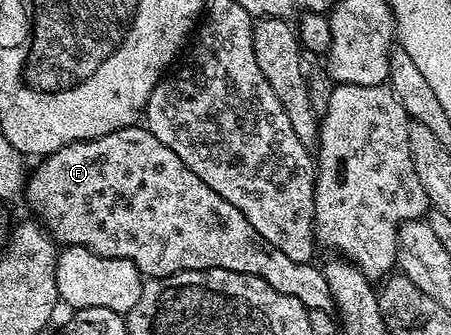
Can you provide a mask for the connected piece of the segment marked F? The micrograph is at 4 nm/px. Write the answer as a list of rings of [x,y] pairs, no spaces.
[[[135,124],[118,131],[110,131],[106,135],[95,137],[92,141],[75,141],[69,145],[63,145],[58,151],[47,154],[41,161],[44,162],[33,173],[31,170],[26,177],[28,205],[32,208],[33,214],[31,213],[31,216],[39,222],[44,232],[61,246],[77,245],[78,247],[86,247],[103,257],[130,259],[130,263],[134,263],[134,267],[138,267],[141,274],[148,279],[168,277],[172,273],[181,273],[187,269],[238,271],[239,273],[262,278],[266,283],[270,283],[270,287],[274,287],[274,291],[282,291],[286,295],[298,299],[309,310],[331,310],[333,308],[332,288],[326,283],[323,268],[316,266],[315,269],[315,264],[306,261],[295,261],[290,259],[290,255],[282,255],[282,251],[278,251],[278,247],[274,247],[274,243],[270,243],[262,235],[258,235],[258,231],[254,231],[254,227],[250,227],[246,215],[242,215],[242,211],[238,211],[238,207],[234,207],[234,203],[226,203],[226,199],[222,199],[222,195],[218,195],[218,191],[206,187],[206,183],[202,183],[202,179],[198,179],[198,175],[194,175],[194,171],[190,171],[190,167],[186,167],[182,163],[182,159],[178,159],[178,155],[174,155],[174,151],[170,151],[170,147],[166,147],[166,143],[159,141],[147,127]]]

